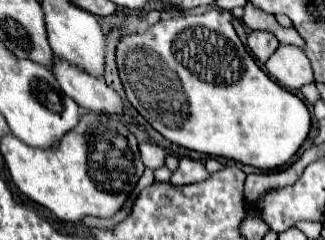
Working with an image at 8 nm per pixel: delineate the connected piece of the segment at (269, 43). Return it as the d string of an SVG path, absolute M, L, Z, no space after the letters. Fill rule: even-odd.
M251 31L247 37L247 45L249 45L253 57L259 63L265 63L269 59L269 55L273 55L273 51L277 49L279 41L271 31Z

